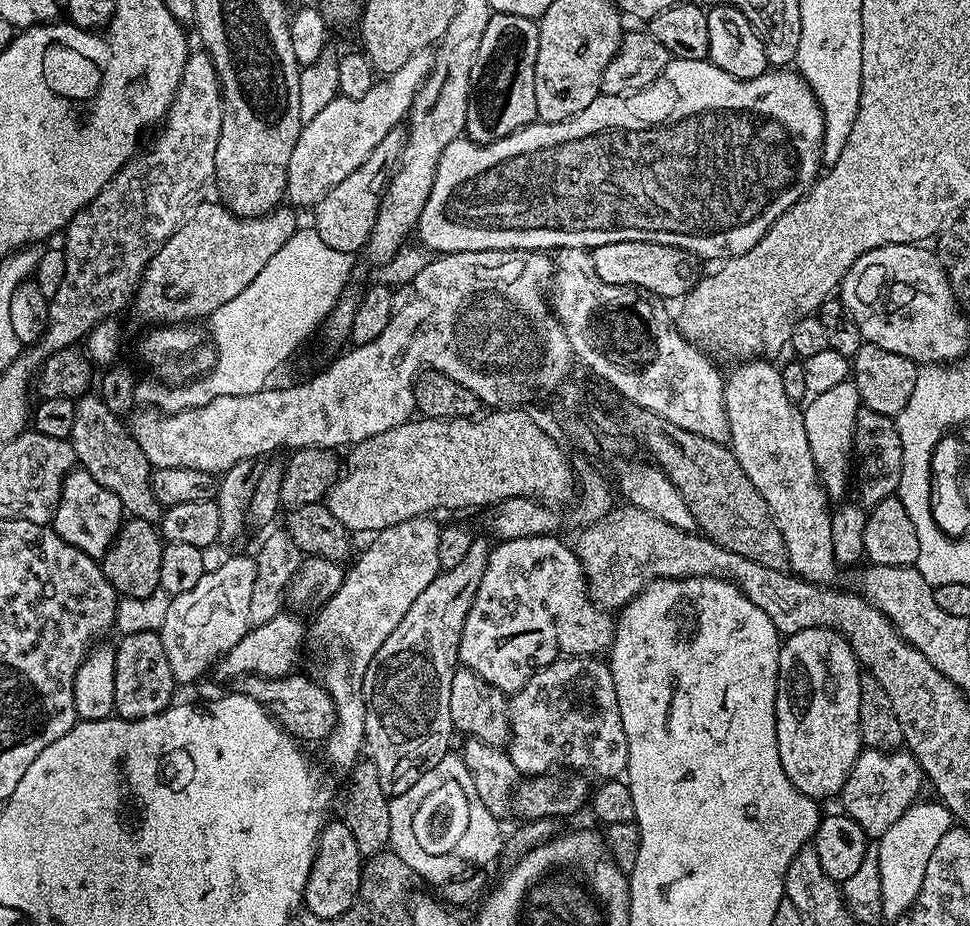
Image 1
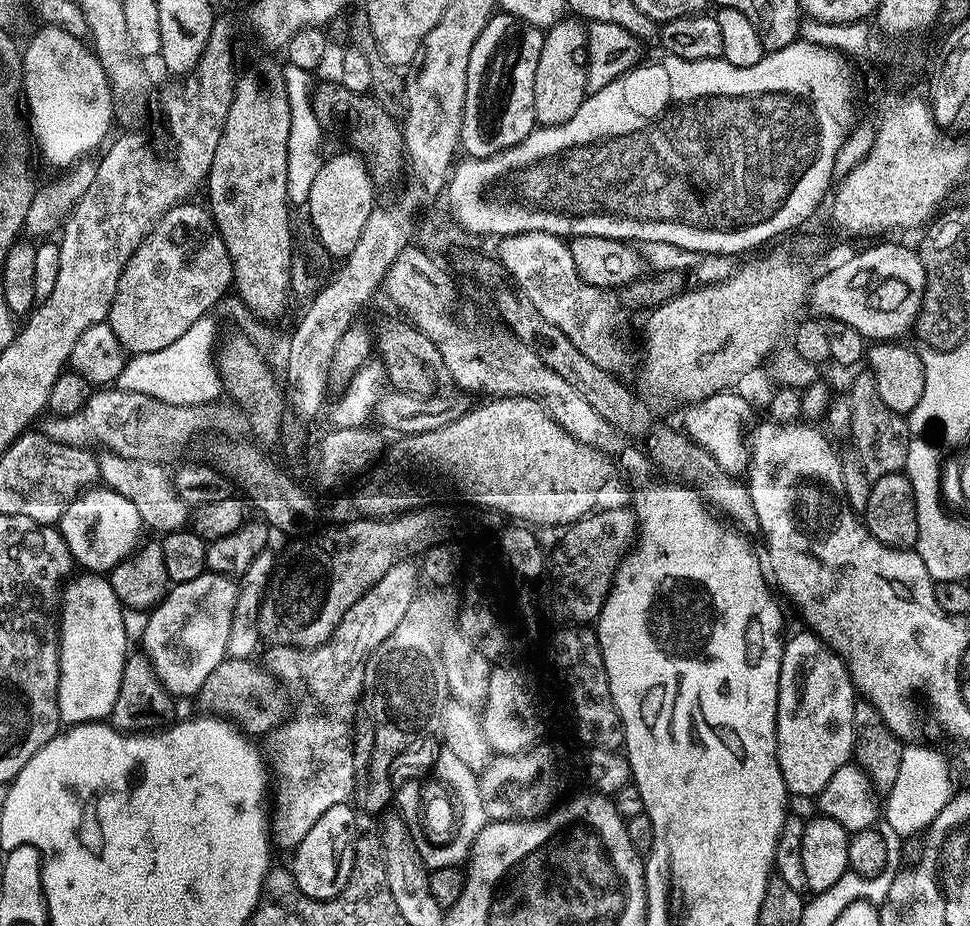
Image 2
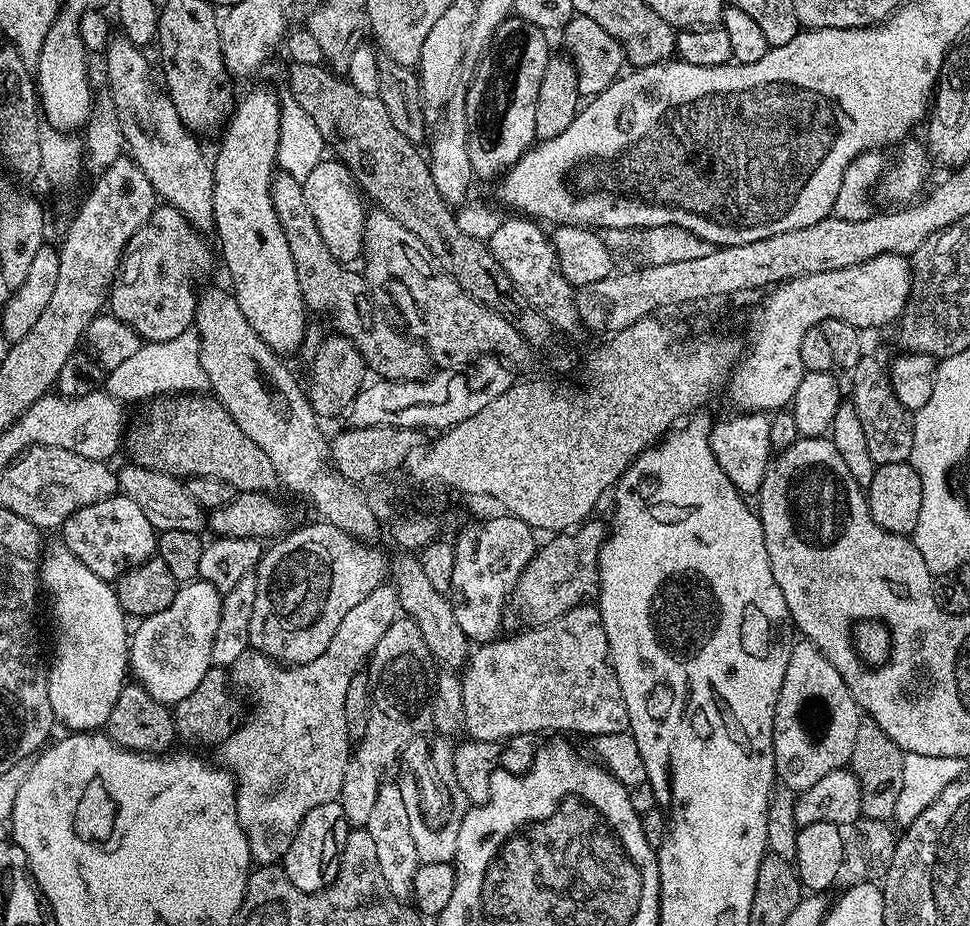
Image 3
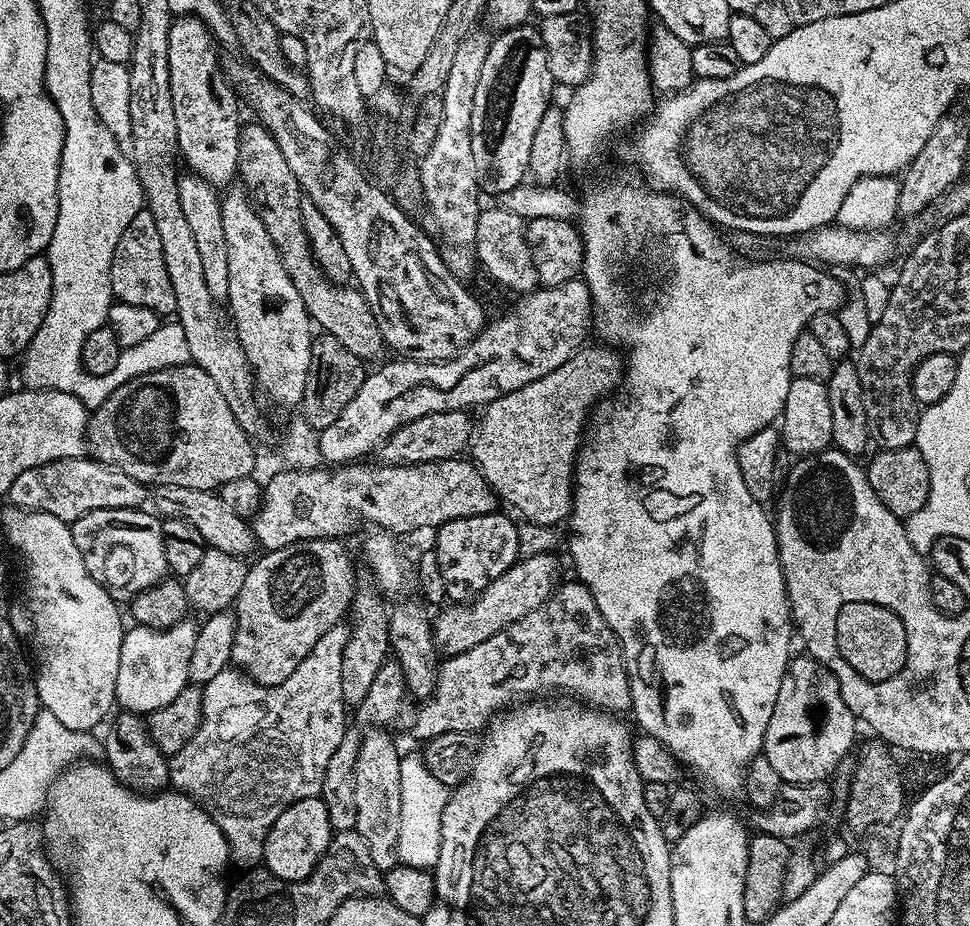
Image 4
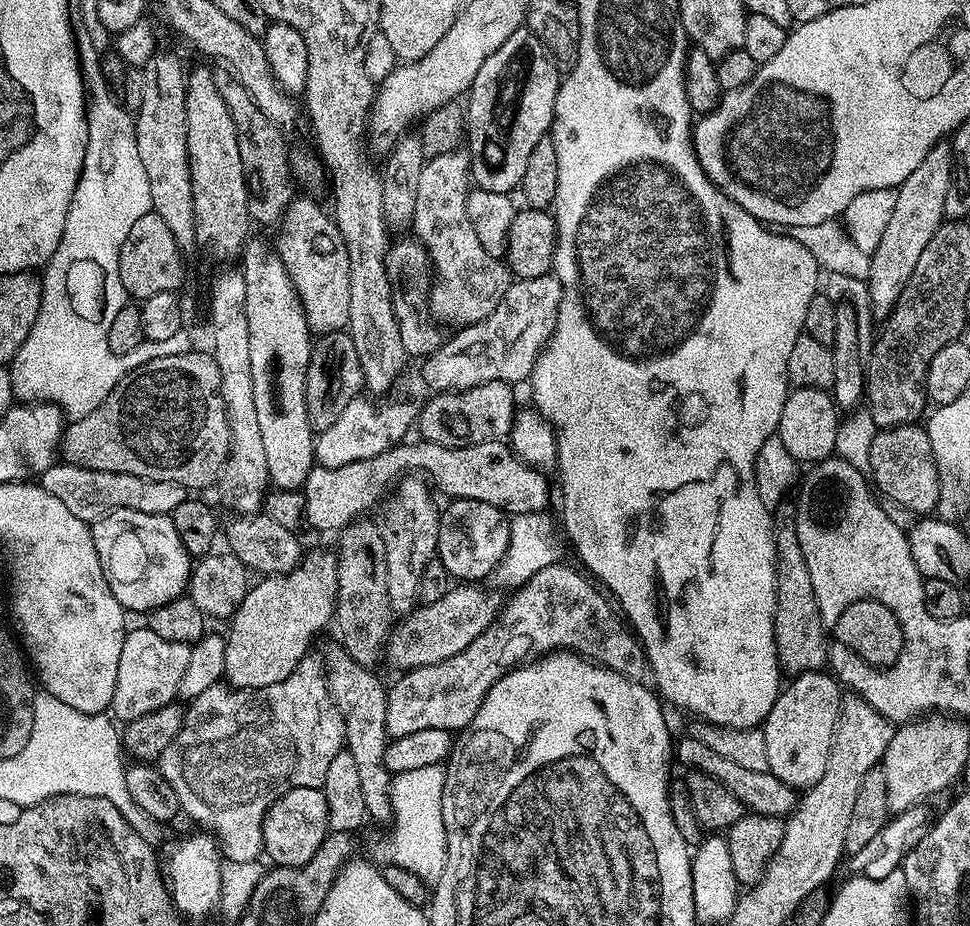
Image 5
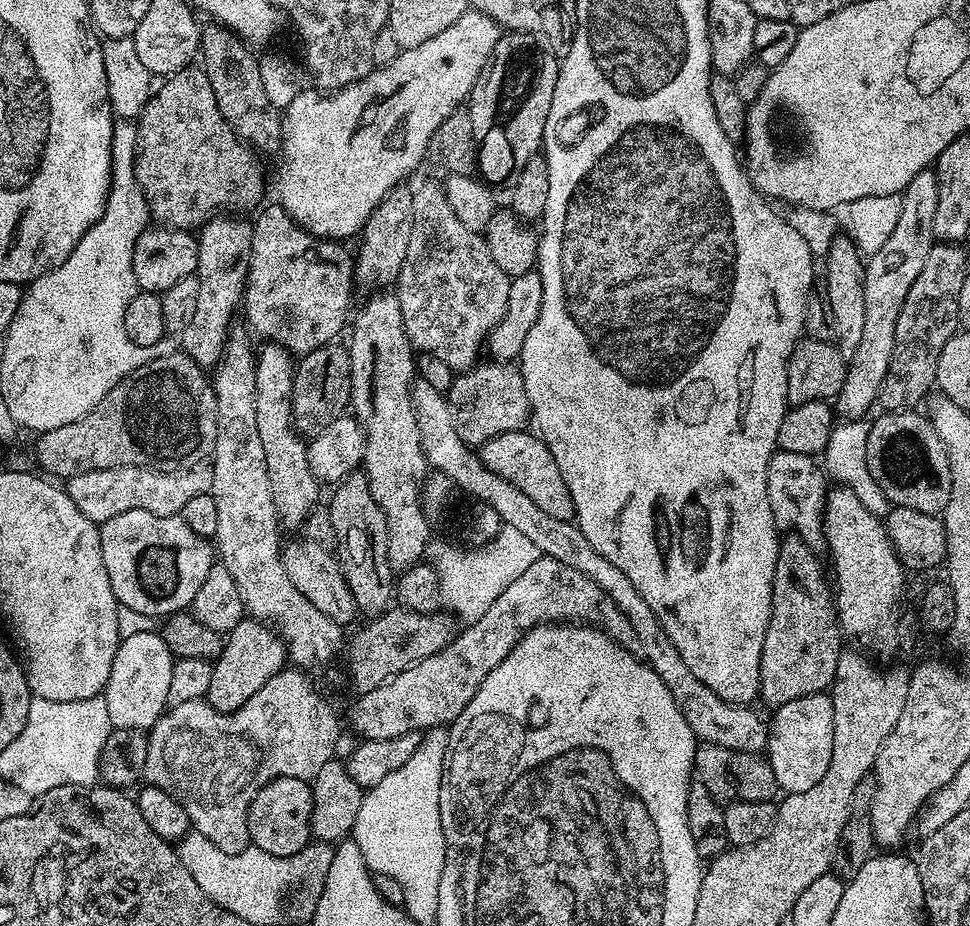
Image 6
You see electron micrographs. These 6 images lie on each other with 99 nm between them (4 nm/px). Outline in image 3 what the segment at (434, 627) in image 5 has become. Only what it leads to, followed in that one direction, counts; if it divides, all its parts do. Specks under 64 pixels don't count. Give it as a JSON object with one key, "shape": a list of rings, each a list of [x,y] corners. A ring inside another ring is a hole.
{"shape":[[[596,518],[589,519],[579,525],[575,530],[565,530],[551,538],[545,539],[542,546],[537,547],[533,554],[532,561],[521,572],[517,584],[513,588],[510,597],[511,607],[516,607],[516,616],[520,620],[528,620],[533,625],[554,622],[566,610],[576,608],[580,604],[591,601],[600,591],[600,547],[606,539],[606,528],[596,521]]]}

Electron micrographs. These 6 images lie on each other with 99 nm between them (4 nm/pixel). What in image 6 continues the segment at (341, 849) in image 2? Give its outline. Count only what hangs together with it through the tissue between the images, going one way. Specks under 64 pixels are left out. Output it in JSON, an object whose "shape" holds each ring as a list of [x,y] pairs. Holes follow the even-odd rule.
{"shape":[[[278,777],[271,780],[250,802],[248,811],[250,844],[258,850],[278,856],[294,855],[313,839],[312,835],[312,786],[298,778]]]}

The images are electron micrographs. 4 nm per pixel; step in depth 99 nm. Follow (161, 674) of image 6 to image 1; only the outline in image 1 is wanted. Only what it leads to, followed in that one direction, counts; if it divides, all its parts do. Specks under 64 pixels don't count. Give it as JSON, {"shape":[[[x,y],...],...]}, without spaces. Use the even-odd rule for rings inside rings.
{"shape":[[[251,555],[232,556],[213,572],[212,569],[205,571],[194,590],[171,597],[159,634],[177,685],[194,683],[246,635],[250,627],[250,594],[254,594],[255,577],[256,561]]]}

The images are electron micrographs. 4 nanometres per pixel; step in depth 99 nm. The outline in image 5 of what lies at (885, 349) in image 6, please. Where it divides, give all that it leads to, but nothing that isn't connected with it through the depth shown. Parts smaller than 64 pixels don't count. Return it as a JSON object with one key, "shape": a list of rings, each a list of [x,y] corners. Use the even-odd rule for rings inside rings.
{"shape":[[[951,143],[935,144],[922,158],[921,164],[910,173],[910,178],[895,189],[897,201],[894,212],[887,223],[886,232],[877,249],[872,252],[868,264],[868,304],[879,318],[886,318],[894,310],[914,266],[918,266],[918,257],[926,250],[926,242],[934,238],[940,225],[945,223],[944,207],[946,194],[954,183],[954,153]]]}

